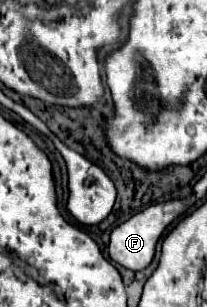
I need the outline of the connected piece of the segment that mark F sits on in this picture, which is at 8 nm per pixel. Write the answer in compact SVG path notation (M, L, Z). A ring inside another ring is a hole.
M183 201L157 203L157 205L147 207L147 209L141 211L141 213L133 215L133 217L127 219L125 223L121 223L119 227L115 227L115 229L111 231L111 241L109 241L109 247L107 247L109 257L111 257L115 263L119 263L119 265L123 265L123 267L127 267L127 269L131 269L131 271L141 271L141 269L145 269L145 267L153 261L155 245L157 245L159 237L163 235L163 231L165 231L179 215L183 215L183 211L185 211L183 207L187 209L187 203L183 203Z

